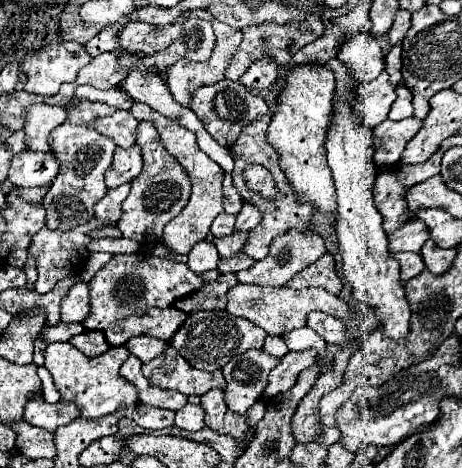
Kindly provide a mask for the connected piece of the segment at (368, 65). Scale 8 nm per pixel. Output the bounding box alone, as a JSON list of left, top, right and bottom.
[336,32,384,84]

